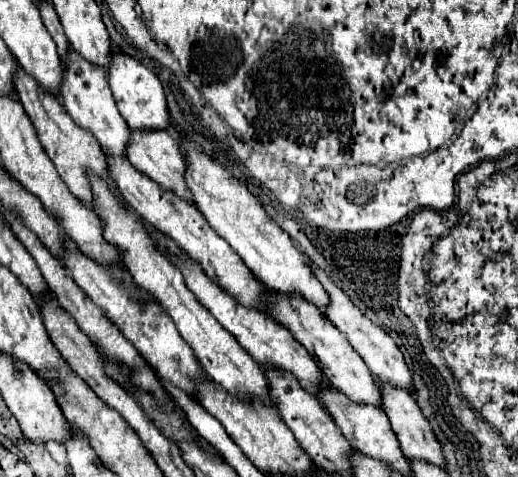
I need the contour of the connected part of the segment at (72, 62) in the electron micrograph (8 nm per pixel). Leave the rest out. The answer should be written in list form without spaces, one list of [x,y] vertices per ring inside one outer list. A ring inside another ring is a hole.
[[[71,52],[67,60],[63,60],[63,68],[65,68],[65,82],[61,86],[61,98],[63,98],[63,106],[69,112],[69,116],[73,118],[73,122],[77,126],[89,130],[107,156],[125,158],[127,146],[131,142],[131,132],[129,132],[125,118],[121,118],[121,114],[117,110],[117,102],[111,94],[105,70],[91,66],[75,52]]]

